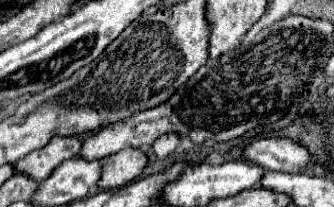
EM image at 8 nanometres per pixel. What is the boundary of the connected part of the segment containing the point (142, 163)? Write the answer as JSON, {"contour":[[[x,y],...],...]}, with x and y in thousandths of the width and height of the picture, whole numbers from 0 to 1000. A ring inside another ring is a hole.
{"contour":[[[368,715],[302,773],[302,918],[350,918],[404,870],[440,802],[440,754],[404,715]]]}

